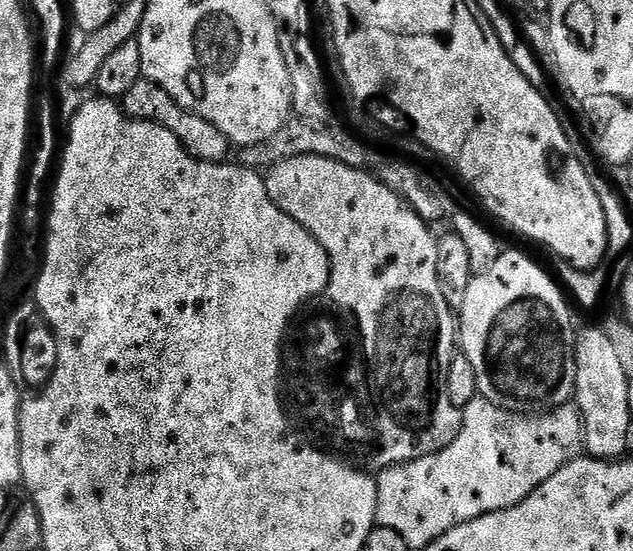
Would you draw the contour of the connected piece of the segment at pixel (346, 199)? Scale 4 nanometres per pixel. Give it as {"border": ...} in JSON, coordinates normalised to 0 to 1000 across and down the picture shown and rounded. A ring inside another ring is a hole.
{"border":[[[457,285],[439,299],[428,303],[419,316],[417,327],[430,368],[436,368],[436,376],[442,376],[442,383],[453,387],[463,401],[474,405],[474,412],[485,416],[499,434],[499,441],[506,441],[506,448],[512,448],[512,456],[521,472],[520,544],[523,548],[529,546],[529,550],[526,548],[529,555],[542,554],[553,566],[548,570],[564,583],[569,593],[569,608],[575,623],[575,644],[578,646],[581,721],[585,713],[586,724],[591,726],[589,748],[600,760],[600,770],[603,771],[603,809],[607,819],[596,829],[596,844],[603,853],[616,851],[622,844],[656,837],[665,829],[692,822],[701,811],[708,811],[719,789],[724,788],[724,775],[730,768],[728,748],[720,739],[714,739],[714,731],[708,731],[705,711],[698,708],[701,672],[705,672],[708,659],[717,648],[720,628],[725,624],[724,584],[719,563],[712,561],[708,550],[701,546],[700,537],[695,535],[694,508],[689,499],[692,439],[687,425],[679,425],[681,410],[668,401],[665,394],[656,390],[654,381],[627,350],[621,350],[592,316],[589,321],[585,310],[578,307],[558,307],[524,289],[512,289],[510,285]]]}

